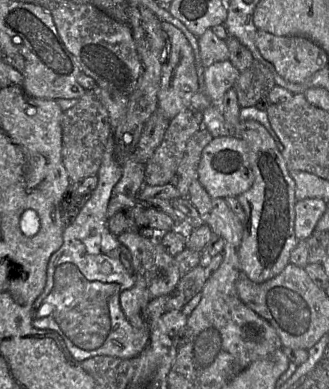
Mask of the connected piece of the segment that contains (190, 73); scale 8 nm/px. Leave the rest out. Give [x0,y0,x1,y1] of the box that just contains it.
[158,21,199,121]

